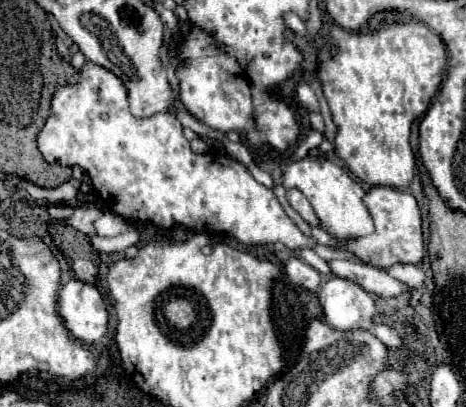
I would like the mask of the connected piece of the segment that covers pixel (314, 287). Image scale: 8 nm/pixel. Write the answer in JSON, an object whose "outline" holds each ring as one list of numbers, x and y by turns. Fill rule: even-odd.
{"outline":[[298,256,288,258,288,262,286,262,286,266,284,266,284,272,286,272,286,276,288,276,288,280,290,280,292,284,298,284,298,286,308,288,308,290,312,290,312,292,318,292,318,288,320,288,320,284,322,284,322,276,320,276,310,264,306,264,306,262,304,262,302,258,298,258]]}

